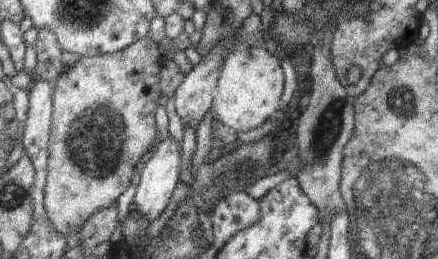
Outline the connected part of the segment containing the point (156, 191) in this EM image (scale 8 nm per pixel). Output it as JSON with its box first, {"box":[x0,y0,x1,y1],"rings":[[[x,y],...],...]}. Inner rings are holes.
{"box":[132,134,182,223],"rings":[[[170,134],[164,139],[158,139],[158,146],[153,148],[149,155],[143,160],[144,168],[140,174],[140,181],[136,186],[136,196],[132,203],[135,214],[146,216],[148,223],[156,220],[163,213],[176,188],[180,175],[180,164],[182,146],[180,142],[173,139]]]}

